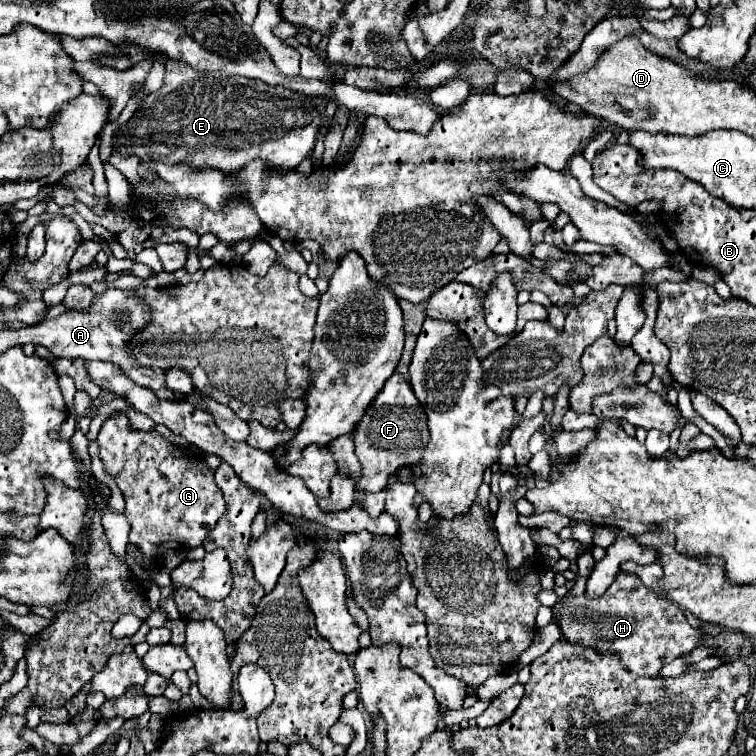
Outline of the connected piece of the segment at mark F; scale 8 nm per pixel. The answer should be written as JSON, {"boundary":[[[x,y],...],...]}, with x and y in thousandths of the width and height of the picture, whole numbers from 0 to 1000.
{"boundary":[[[520,493],[470,565],[470,599],[478,612],[478,647],[491,652],[504,649],[509,644],[509,634],[515,634],[528,618],[549,615],[557,607],[565,583],[565,549],[533,496]]]}

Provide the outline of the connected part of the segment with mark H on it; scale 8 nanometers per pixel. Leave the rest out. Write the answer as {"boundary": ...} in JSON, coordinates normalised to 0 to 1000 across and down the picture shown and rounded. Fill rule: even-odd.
{"boundary":[[[819,755],[798,790],[742,790],[729,808],[747,848],[784,856],[792,864],[816,864],[827,885],[840,893],[866,896],[880,877],[917,861],[919,843],[925,843],[903,811],[858,782],[840,758]]]}

